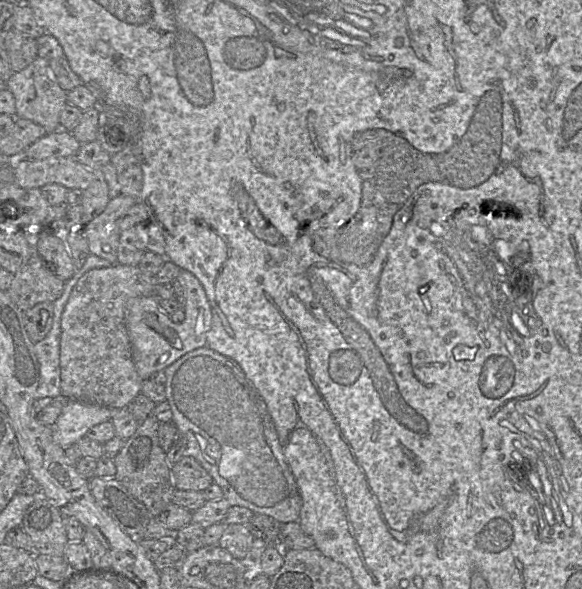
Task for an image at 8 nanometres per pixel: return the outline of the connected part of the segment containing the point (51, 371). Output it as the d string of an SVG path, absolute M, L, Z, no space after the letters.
M90 253L81 269L65 281L62 295L53 302L54 316L51 330L44 339L34 344L35 354L40 366L40 381L36 391L36 399L62 397L60 372L61 317L72 289L87 271L111 266L113 264L108 260Z

